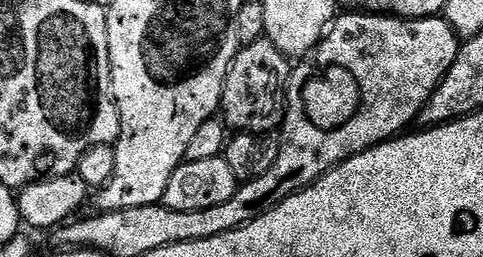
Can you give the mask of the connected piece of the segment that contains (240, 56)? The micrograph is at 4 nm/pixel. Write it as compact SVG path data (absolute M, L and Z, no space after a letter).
M261 39L251 41L248 45L237 49L236 57L226 71L226 83L220 100L219 112L222 114L225 126L236 133L249 135L268 135L279 130L284 123L284 106L289 76L289 58L284 57L282 51L278 51L278 47L274 47L274 43Z

